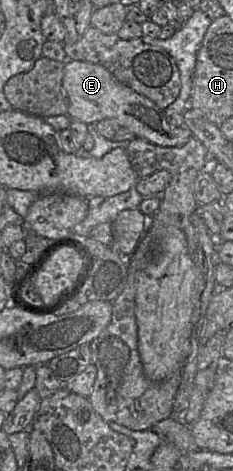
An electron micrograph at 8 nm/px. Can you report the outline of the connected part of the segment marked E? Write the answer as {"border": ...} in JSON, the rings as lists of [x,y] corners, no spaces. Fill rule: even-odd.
{"border":[[[66,60],[63,68],[62,86],[66,98],[67,115],[70,119],[78,120],[88,125],[106,118],[113,118],[119,122],[121,127],[126,127],[133,132],[137,138],[162,147],[181,147],[192,136],[192,132],[185,126],[171,126],[166,119],[164,110],[160,109],[147,97],[138,94],[121,83],[102,65],[80,60]]]}

